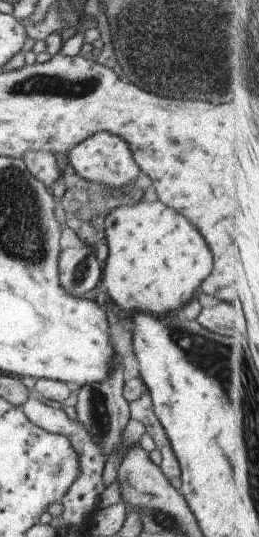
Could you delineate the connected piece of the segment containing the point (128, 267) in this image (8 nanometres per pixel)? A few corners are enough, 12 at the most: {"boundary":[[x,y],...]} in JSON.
{"boundary":[[162,202],[112,210],[101,279],[120,310],[182,310],[212,272]]}

